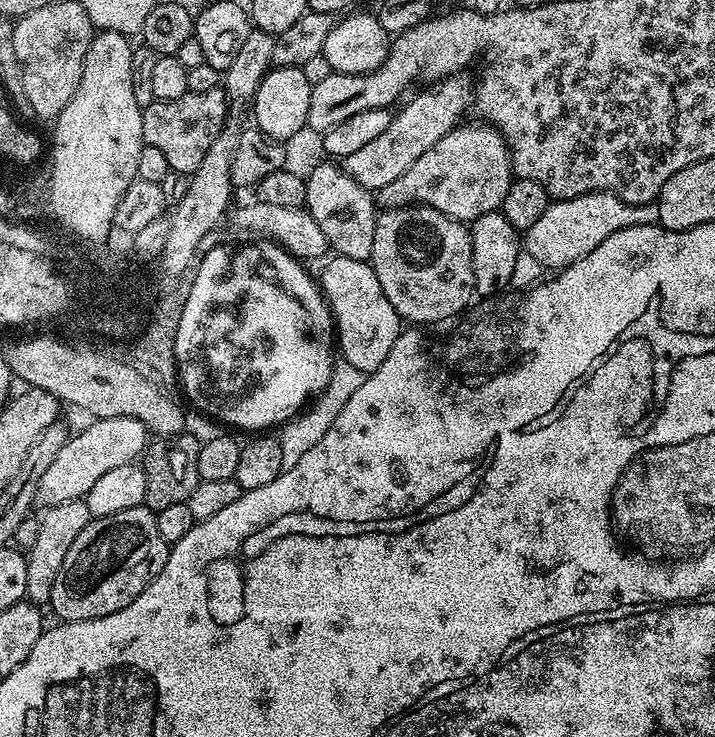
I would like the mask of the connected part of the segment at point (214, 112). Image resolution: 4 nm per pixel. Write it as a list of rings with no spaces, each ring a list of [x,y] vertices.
[[[223,87],[206,90],[206,94],[188,93],[173,100],[155,99],[144,108],[144,139],[168,160],[173,173],[191,174],[202,162],[214,138],[224,129],[228,116],[229,97]]]

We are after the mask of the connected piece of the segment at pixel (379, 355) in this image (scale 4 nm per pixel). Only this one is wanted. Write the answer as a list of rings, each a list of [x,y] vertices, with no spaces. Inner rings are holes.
[[[333,255],[332,260],[324,264],[318,275],[318,287],[332,314],[334,340],[343,363],[354,366],[362,373],[378,370],[382,362],[386,362],[386,354],[390,354],[390,346],[400,337],[402,321],[400,315],[390,306],[390,298],[382,290],[382,282],[378,282],[378,274],[374,274],[371,263],[366,260],[355,260],[345,256]]]

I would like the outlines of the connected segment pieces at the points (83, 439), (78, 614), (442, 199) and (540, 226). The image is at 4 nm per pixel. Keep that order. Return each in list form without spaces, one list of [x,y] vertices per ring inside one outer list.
[[[96,418],[91,423],[89,428],[82,429],[77,436],[76,433],[69,435],[66,446],[58,450],[58,458],[54,458],[46,474],[42,474],[42,482],[38,482],[36,491],[37,501],[41,505],[84,499],[90,486],[94,486],[102,474],[139,461],[150,443],[148,427],[138,422],[138,418]]]
[[[147,506],[95,517],[74,538],[74,546],[70,546],[70,554],[66,554],[62,570],[58,570],[50,601],[50,608],[56,611],[55,619],[93,620],[130,606],[162,566],[166,566],[169,551],[170,546],[158,530],[156,513]]]
[[[487,122],[479,123],[463,123],[438,138],[402,178],[394,178],[390,186],[378,189],[379,207],[387,210],[420,205],[461,222],[471,222],[482,218],[482,214],[497,211],[514,179],[512,153],[497,128]]]
[[[591,192],[578,198],[552,200],[546,214],[534,222],[528,231],[523,233],[522,248],[536,264],[544,268],[563,270],[571,264],[578,264],[582,258],[590,254],[590,250],[603,248],[607,240],[611,240],[618,230],[626,230],[630,226],[646,226],[658,221],[658,206],[650,204],[631,204],[622,202],[612,192]]]

